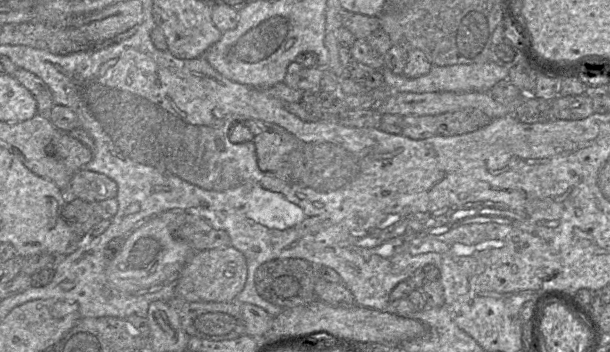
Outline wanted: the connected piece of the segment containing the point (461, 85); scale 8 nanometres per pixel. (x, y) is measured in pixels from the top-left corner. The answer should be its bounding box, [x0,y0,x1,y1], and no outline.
[383,61,509,92]

